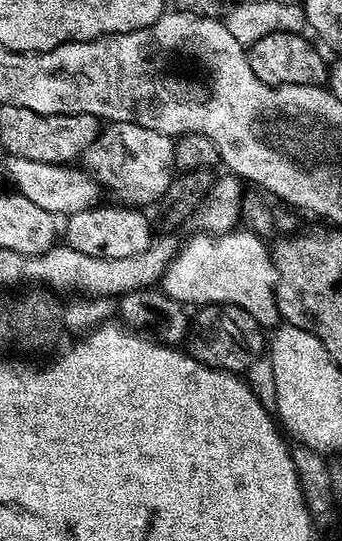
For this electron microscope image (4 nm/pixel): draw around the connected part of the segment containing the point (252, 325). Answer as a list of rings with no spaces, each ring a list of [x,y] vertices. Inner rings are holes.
[[[204,304],[193,313],[188,351],[195,360],[207,364],[209,368],[235,374],[245,373],[256,361],[263,359],[267,348],[268,336],[262,325],[252,318],[252,314],[248,314],[248,310],[240,310],[240,306]]]

